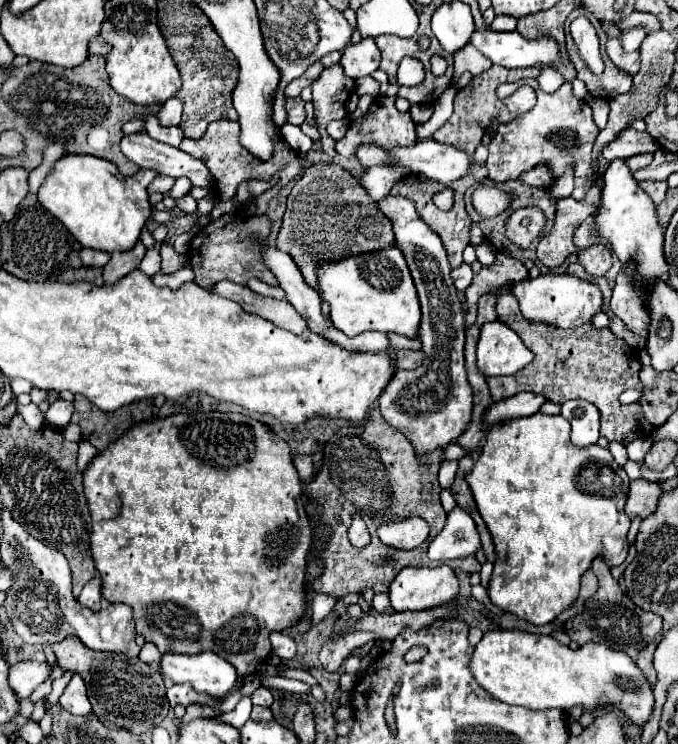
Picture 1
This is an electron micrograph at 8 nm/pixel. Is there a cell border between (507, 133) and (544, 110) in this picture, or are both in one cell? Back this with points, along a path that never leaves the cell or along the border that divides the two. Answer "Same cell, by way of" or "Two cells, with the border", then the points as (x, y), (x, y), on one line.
Same cell, by way of (527, 134)

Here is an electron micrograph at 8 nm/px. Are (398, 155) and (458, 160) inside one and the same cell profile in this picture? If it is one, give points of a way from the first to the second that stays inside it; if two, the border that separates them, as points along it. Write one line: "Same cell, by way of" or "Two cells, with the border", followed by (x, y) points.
Same cell, by way of (432, 167)

